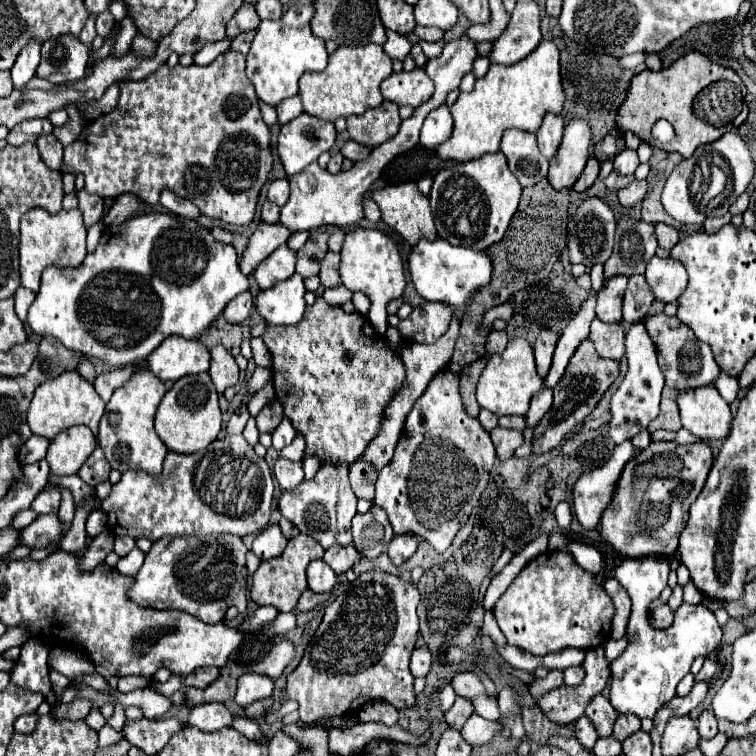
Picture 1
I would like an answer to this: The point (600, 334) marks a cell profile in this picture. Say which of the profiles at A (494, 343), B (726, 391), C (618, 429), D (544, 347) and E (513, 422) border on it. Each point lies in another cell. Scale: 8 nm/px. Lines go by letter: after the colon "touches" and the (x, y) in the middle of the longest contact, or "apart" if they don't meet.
A: apart
B: apart
C: touches (624, 340)
D: apart
E: apart

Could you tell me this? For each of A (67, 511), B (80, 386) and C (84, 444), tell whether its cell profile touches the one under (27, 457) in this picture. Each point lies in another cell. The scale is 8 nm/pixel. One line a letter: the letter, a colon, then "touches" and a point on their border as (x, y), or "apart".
A: apart
B: touches (42, 436)
C: touches (47, 449)

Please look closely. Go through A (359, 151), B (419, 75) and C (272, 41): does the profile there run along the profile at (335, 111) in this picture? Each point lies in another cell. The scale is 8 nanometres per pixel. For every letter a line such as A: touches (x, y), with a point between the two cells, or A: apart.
A: apart
B: touches (380, 85)
C: touches (313, 71)

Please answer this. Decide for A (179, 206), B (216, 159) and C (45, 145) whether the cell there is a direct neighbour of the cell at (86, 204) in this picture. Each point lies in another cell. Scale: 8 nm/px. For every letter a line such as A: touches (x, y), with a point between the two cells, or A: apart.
A: apart
B: touches (93, 193)
C: apart

